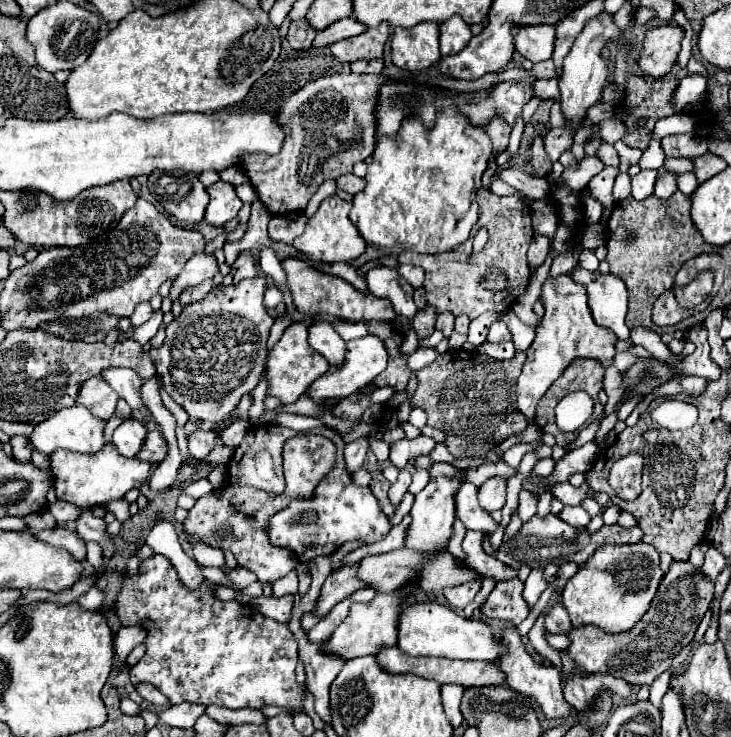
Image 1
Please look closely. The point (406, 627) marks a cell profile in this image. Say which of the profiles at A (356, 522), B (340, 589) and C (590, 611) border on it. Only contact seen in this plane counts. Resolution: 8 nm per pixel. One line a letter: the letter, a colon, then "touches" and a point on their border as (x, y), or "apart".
A: apart
B: apart
C: apart

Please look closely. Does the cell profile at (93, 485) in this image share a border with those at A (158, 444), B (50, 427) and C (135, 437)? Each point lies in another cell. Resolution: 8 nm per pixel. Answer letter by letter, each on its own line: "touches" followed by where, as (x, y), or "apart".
A: touches (143, 460)
B: touches (77, 453)
C: touches (120, 452)

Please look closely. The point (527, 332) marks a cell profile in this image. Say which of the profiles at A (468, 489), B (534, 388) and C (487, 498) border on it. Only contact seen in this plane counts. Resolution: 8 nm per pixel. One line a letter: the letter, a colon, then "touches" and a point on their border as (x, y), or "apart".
A: apart
B: touches (533, 339)
C: apart

